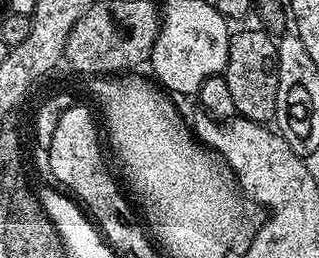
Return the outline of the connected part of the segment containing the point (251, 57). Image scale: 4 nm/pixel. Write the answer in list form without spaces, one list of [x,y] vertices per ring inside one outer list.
[[[241,30],[232,35],[229,40],[229,55],[225,65],[224,78],[227,89],[235,99],[238,115],[252,122],[269,124],[276,116],[276,96],[279,89],[277,75],[278,39],[265,30]]]

